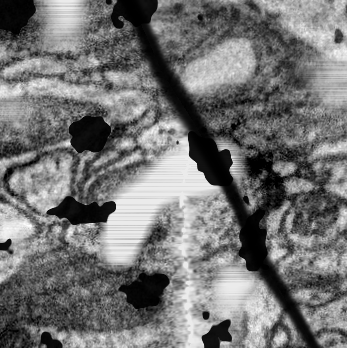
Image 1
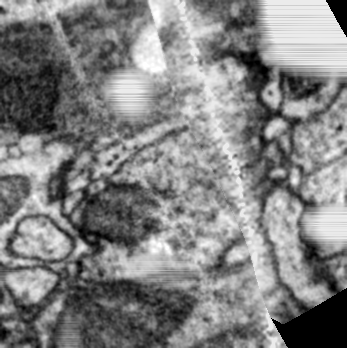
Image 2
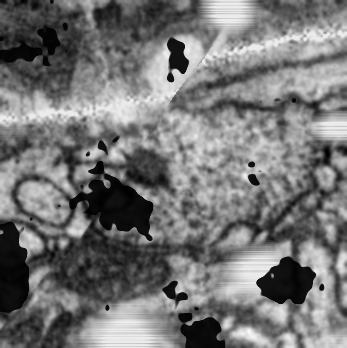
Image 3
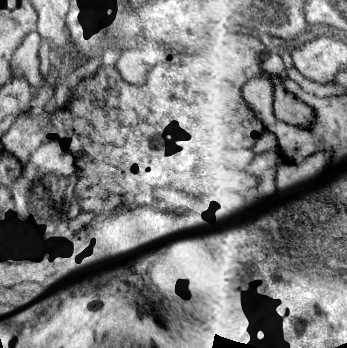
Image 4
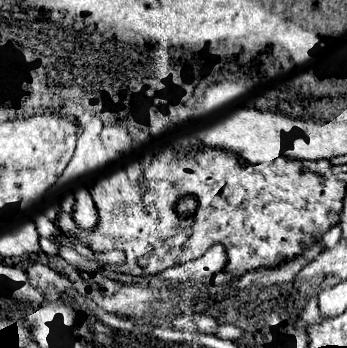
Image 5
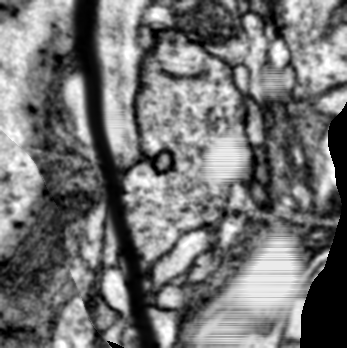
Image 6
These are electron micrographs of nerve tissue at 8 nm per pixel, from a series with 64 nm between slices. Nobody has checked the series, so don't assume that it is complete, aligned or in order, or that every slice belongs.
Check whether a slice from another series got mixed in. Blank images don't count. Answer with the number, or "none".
none

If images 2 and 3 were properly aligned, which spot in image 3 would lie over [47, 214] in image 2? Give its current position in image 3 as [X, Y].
[49, 171]

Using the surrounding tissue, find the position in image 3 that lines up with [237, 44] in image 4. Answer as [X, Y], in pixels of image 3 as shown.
[128, 239]

